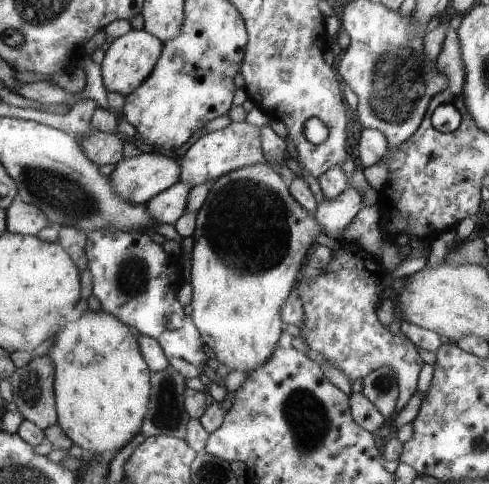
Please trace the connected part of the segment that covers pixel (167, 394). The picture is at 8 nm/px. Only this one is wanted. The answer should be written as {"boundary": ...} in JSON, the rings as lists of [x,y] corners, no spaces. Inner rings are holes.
{"boundary":[[[171,363],[161,371],[152,372],[152,398],[141,431],[145,438],[166,434],[182,440],[186,439],[188,423],[192,417],[186,408],[187,385],[185,383],[187,378]]]}

